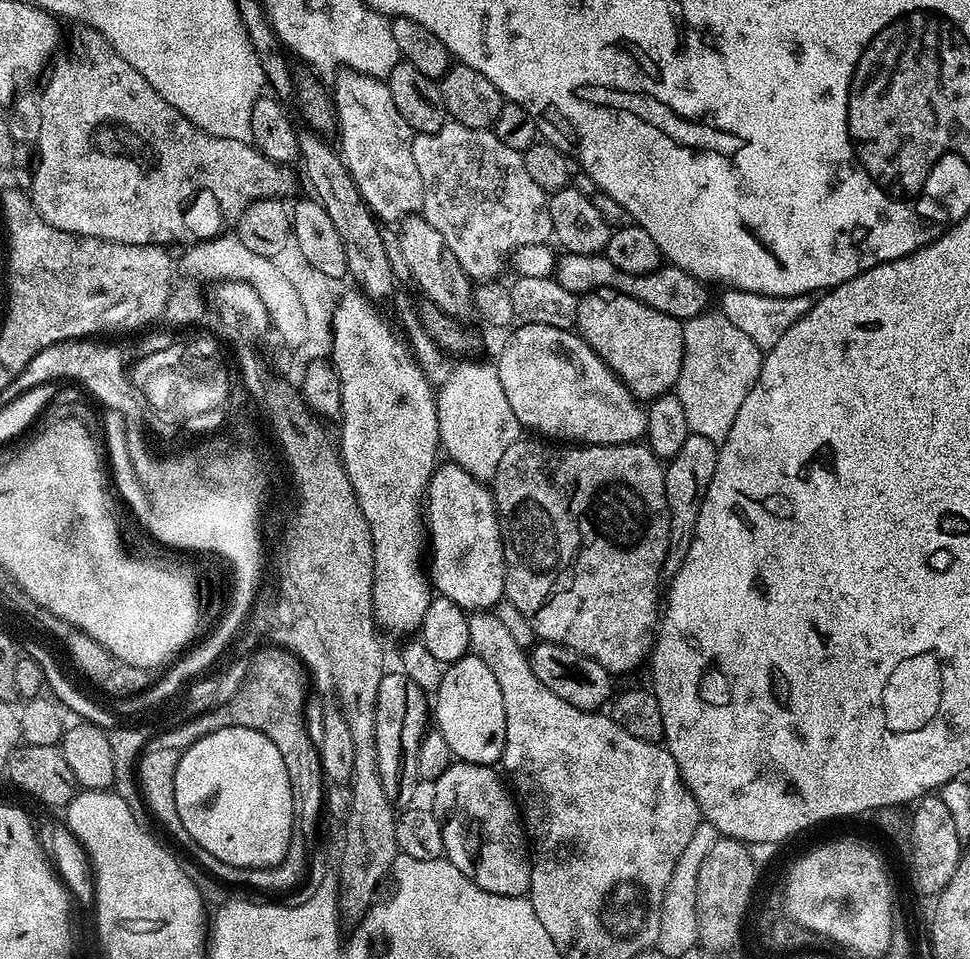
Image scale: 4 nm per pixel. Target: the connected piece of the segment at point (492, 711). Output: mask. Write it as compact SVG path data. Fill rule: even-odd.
M471 654L455 660L444 668L444 677L435 690L434 720L435 731L446 738L446 746L450 746L453 757L457 761L496 766L501 763L506 742L506 706L502 706L502 690L498 690L498 678L490 674L490 666L482 662L482 658Z

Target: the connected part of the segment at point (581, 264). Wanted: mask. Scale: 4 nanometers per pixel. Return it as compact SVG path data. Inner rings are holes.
M570 252L557 259L554 279L562 286L566 286L566 290L577 294L597 292L599 288L612 288L654 310L662 310L662 314L670 314L675 320L681 322L701 316L710 308L708 304L709 285L697 276L692 276L686 270L675 268L669 263L646 274L630 274L626 270L618 270L618 266L614 266L614 262L610 262L607 255Z

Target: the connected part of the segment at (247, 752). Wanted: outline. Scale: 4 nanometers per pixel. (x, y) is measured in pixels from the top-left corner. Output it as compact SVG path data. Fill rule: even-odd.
M242 726L222 728L198 738L190 747L183 749L179 753L174 770L174 806L178 810L178 818L182 818L182 826L186 826L188 840L192 844L202 846L202 850L214 854L214 858L239 868L275 868L284 861L284 855L292 837L292 821L294 819L290 776L286 774L286 762L282 762L282 754L279 753L278 746L274 746L274 742L270 742L270 738L259 730L250 730L248 727L243 728Z

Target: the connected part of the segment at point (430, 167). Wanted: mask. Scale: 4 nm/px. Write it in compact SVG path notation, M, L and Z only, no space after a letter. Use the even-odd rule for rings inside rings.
M449 122L441 126L437 132L415 133L412 137L412 149L414 150L414 166L418 166L418 174L421 175L422 190L424 191L423 218L426 222L430 222L430 226L434 226L434 230L438 230L438 234L442 236L442 242L446 242L446 246L454 254L454 258L458 258L464 273L473 281L495 281L495 276L504 268L504 259L507 261L520 247L530 246L532 243L543 244L552 236L552 219L548 209L549 193L544 192L542 186L538 186L538 182L534 182L534 178L530 178L530 173L524 165L523 155L510 150L510 146L506 146L506 142L502 142L496 137L495 131L487 128L470 129L468 126Z

